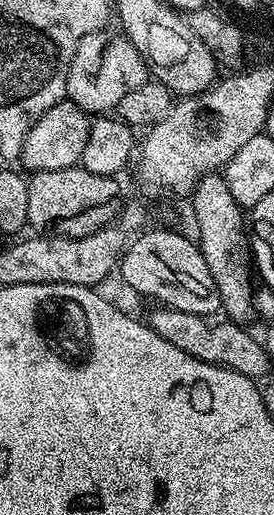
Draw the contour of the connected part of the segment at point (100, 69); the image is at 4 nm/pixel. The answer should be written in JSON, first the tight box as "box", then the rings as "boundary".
{"box":[66,29,150,116],"boundary":[[[107,29],[82,36],[74,48],[74,56],[68,65],[66,98],[89,116],[100,116],[115,109],[126,96],[144,82],[149,81],[150,71],[144,57],[130,44],[123,33],[108,34]]]}

